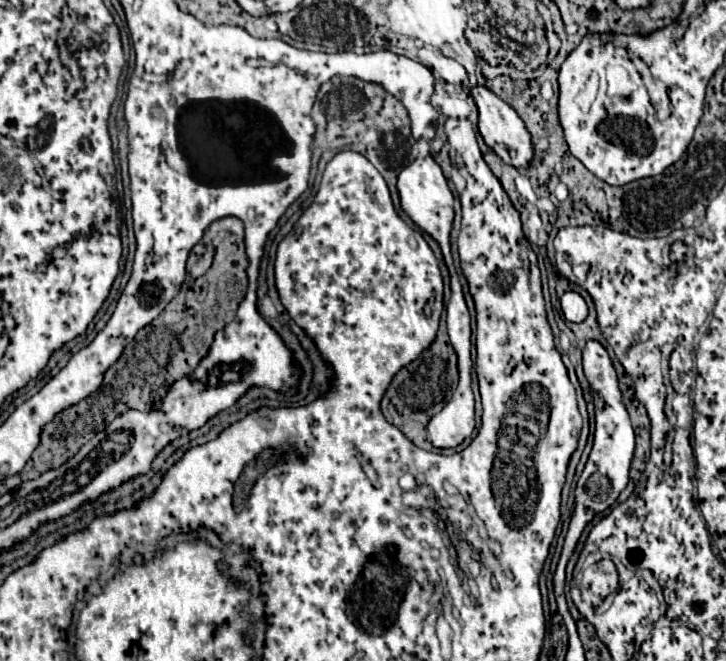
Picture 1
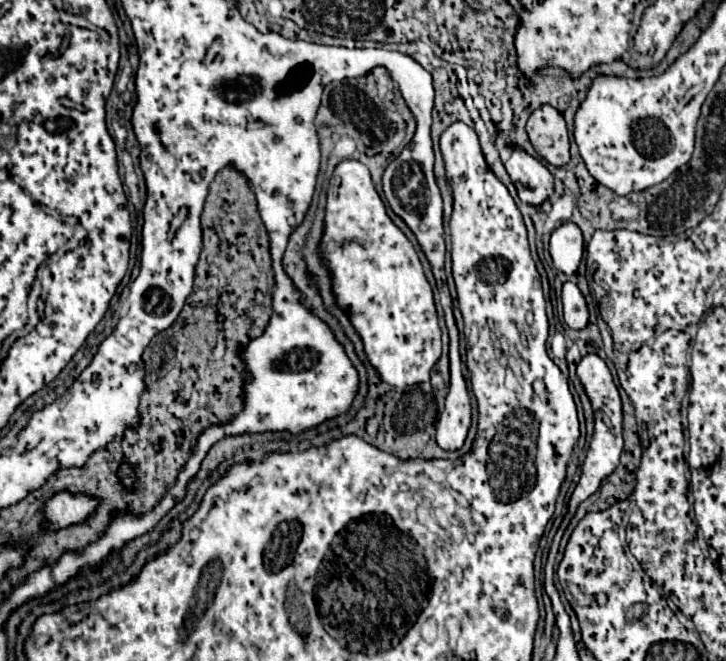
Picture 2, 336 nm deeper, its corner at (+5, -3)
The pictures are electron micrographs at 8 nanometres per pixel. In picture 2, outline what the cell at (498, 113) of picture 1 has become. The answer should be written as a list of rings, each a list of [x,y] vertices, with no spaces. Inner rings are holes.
[[[510,145],[510,149],[512,149],[512,155],[504,163],[504,167],[512,183],[516,185],[518,197],[524,203],[540,205],[554,191],[554,179],[550,171],[538,159],[534,159],[524,149],[520,149],[518,145]]]

